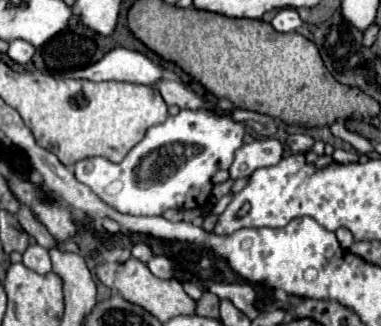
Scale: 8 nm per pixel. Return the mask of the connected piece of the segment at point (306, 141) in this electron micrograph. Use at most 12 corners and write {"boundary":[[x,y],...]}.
{"boundary":[[306,134],[288,136],[292,152],[308,152],[314,138]]}

